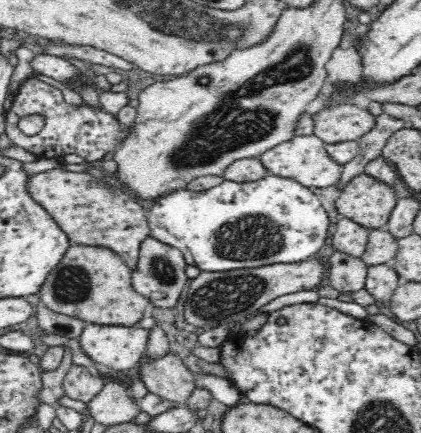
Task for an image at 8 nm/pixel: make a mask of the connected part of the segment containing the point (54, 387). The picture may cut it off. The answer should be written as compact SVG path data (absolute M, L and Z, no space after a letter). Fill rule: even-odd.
M65 347L62 360L59 362L59 367L55 369L42 369L42 367L40 367L41 357L34 354L33 350L23 352L23 355L24 354L26 354L27 358L29 358L35 366L37 366L37 370L39 370L39 377L42 383L41 390L38 391L38 395L36 396L39 402L57 407L57 400L66 395L62 384L63 379L65 379L65 373L67 373L67 369L69 369L69 365L72 363L71 352Z

